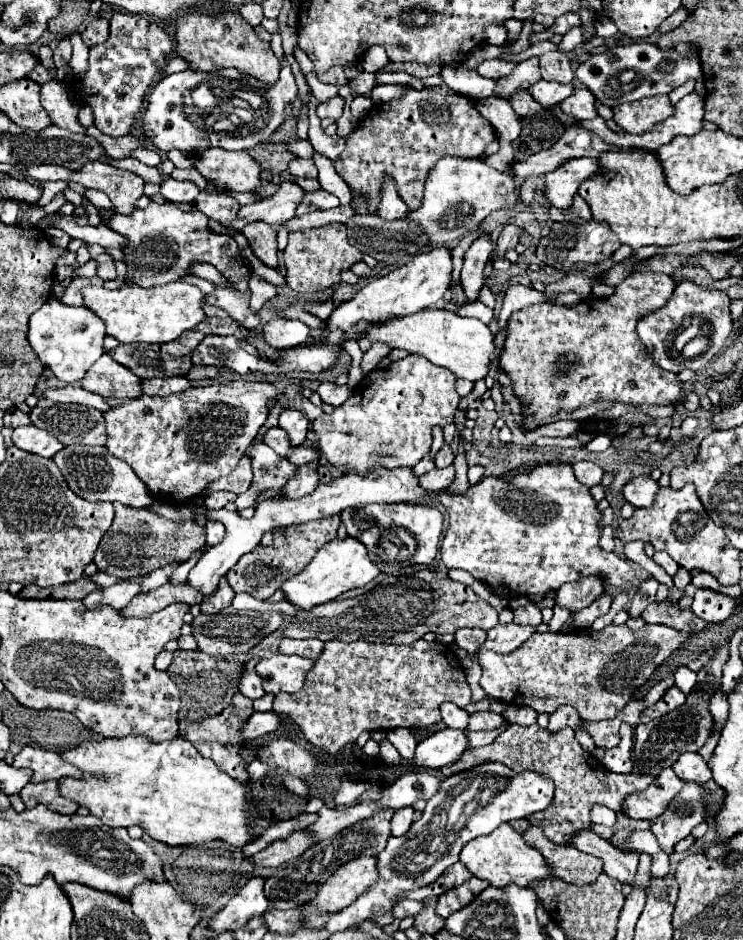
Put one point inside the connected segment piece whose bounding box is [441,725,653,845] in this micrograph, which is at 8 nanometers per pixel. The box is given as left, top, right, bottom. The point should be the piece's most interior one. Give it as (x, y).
(581, 780)

